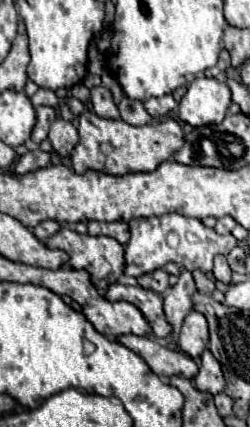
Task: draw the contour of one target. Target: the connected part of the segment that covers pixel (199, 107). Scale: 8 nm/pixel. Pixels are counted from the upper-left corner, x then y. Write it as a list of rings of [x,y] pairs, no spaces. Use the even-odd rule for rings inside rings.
[[[196,78],[180,102],[180,120],[198,128],[220,124],[230,106],[230,90],[218,78]]]

